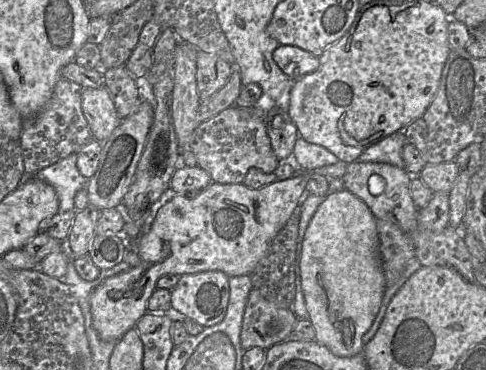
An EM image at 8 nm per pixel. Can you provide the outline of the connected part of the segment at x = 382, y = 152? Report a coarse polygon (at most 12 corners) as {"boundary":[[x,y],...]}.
{"boundary":[[404,132],[368,147],[356,161],[387,163],[405,169]]}

